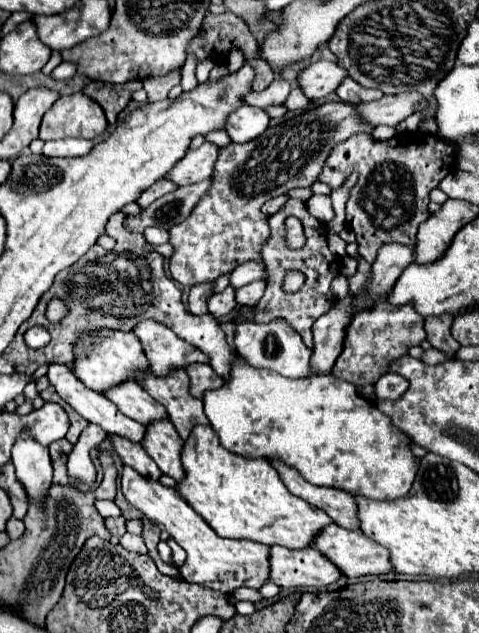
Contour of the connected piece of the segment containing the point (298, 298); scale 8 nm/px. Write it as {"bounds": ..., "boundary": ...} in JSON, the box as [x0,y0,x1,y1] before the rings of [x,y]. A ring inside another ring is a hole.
{"bounds":[254,200,340,348],"boundary":[[[288,200],[284,204],[284,208],[280,208],[276,214],[272,214],[268,218],[268,226],[270,226],[270,238],[262,246],[262,258],[264,258],[266,270],[268,270],[268,286],[266,286],[266,292],[260,298],[260,302],[254,306],[254,320],[266,322],[268,318],[280,316],[302,336],[302,342],[308,348],[312,348],[312,324],[316,322],[316,318],[320,318],[322,314],[326,314],[332,308],[332,302],[336,302],[336,298],[330,292],[330,282],[334,276],[340,274],[340,266],[338,266],[336,258],[330,254],[328,244],[326,244],[326,224],[322,224],[314,216],[310,216],[308,210],[304,208],[302,200]],[[288,214],[298,216],[302,220],[302,226],[306,232],[306,246],[302,250],[288,250],[284,246],[282,234],[284,234],[284,220]],[[286,270],[300,270],[306,274],[306,284],[294,294],[286,294],[280,290],[282,276]]]}

